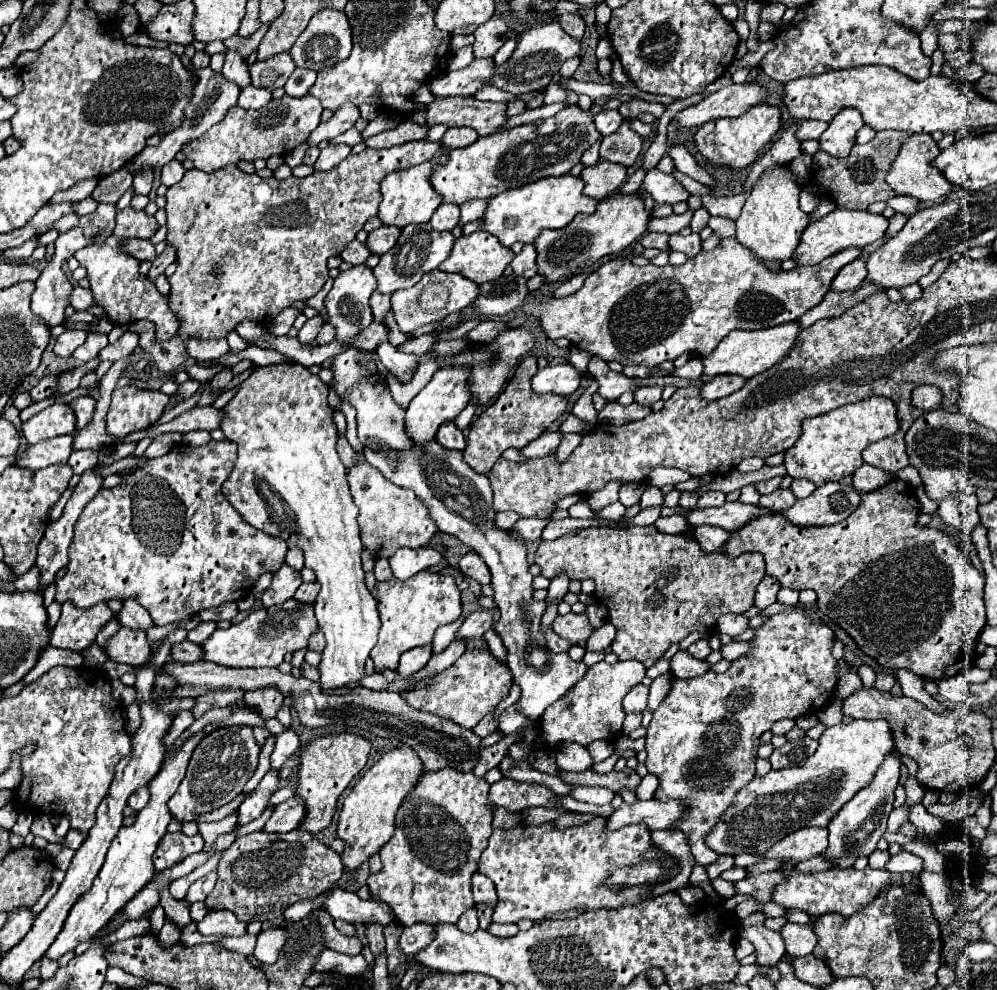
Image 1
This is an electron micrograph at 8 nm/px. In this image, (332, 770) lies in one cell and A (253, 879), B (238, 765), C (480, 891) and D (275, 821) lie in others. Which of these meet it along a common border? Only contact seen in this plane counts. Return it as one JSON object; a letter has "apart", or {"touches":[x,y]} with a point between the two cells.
{"A":{"touches":[307,831]},"B":"apart","C":"apart","D":{"touches":[304,809]}}

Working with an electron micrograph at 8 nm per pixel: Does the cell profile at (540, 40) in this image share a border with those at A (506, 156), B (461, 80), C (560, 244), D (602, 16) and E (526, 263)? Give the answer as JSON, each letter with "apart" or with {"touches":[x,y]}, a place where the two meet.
{"A":"apart","B":{"touches":[493,74]},"C":"apart","D":"apart","E":"apart"}

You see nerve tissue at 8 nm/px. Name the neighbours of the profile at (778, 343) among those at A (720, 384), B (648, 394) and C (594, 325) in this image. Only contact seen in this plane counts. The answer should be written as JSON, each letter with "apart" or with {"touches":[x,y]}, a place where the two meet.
{"A":{"touches":[731,374]},"B":"apart","C":{"touches":[746,329]}}

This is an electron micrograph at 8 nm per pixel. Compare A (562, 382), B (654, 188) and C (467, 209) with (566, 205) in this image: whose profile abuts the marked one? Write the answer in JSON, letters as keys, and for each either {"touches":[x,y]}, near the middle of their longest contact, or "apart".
{"A":"apart","B":"apart","C":{"touches":[485,208]}}

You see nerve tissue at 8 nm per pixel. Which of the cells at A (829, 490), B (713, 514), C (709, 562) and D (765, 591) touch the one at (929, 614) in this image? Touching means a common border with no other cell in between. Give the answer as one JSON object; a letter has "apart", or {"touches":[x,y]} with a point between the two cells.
{"A":{"touches":[820,525]},"B":{"touches":[750,522]},"C":{"touches":[748,551]},"D":{"touches":[775,578]}}

